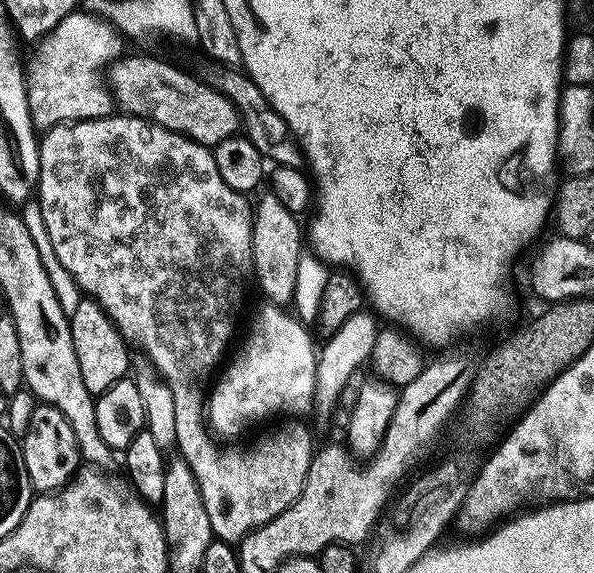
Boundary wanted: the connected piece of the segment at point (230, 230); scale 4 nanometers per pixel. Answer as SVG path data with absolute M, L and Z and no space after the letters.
M114 114L112 116L108 116L105 120L92 120L89 123L55 125L53 129L46 131L44 135L40 137L40 151L41 177L39 181L37 181L35 192L38 197L41 195L41 197L39 197L39 203L41 209L43 210L43 222L47 222L47 234L51 234L51 242L55 246L55 254L59 258L59 262L63 262L63 270L67 270L67 274L71 274L74 285L76 285L78 289L82 288L82 290L85 291L82 293L84 293L86 297L97 300L99 302L99 306L103 306L105 313L108 314L113 320L113 323L120 328L122 336L125 337L126 341L128 341L130 345L138 344L138 346L142 348L141 352L143 353L143 356L153 364L158 375L164 380L165 384L170 387L170 390L172 394L174 394L175 398L176 429L178 430L176 447L179 449L179 451L181 450L180 455L185 461L187 461L187 463L189 463L191 470L195 474L195 478L199 482L199 490L203 494L203 502L207 506L207 518L211 518L213 535L218 541L220 541L220 543L232 544L234 546L241 545L242 542L244 542L244 540L247 539L250 534L252 534L252 532L259 530L263 526L267 526L275 518L279 518L279 514L283 514L285 511L287 511L287 509L290 508L294 502L299 499L299 497L301 497L303 494L303 486L307 482L307 474L311 470L315 455L315 447L313 448L313 436L308 432L307 429L304 428L303 425L301 425L304 424L301 422L282 423L285 425L283 425L278 432L269 432L266 434L266 436L259 437L254 444L247 445L246 448L220 448L220 446L216 444L218 441L214 439L214 437L211 435L210 429L207 427L207 388L205 392L205 383L207 383L209 379L212 381L214 377L218 375L219 369L226 363L227 357L230 355L231 349L234 347L233 339L235 339L237 336L237 319L240 318L241 307L243 307L245 304L245 292L243 289L241 289L241 279L244 278L245 271L247 271L247 273L250 271L253 262L252 240L255 208L252 203L249 205L250 197L244 192L236 192L235 190L231 190L231 186L227 186L227 184L223 182L223 178L218 175L218 166L213 158L213 152L210 151L210 149L205 148L202 146L202 144L197 144L193 140L189 140L185 136L181 136L178 134L178 132L172 132L171 130L167 130L158 124L152 124L150 120L141 120L138 118L138 116Z

